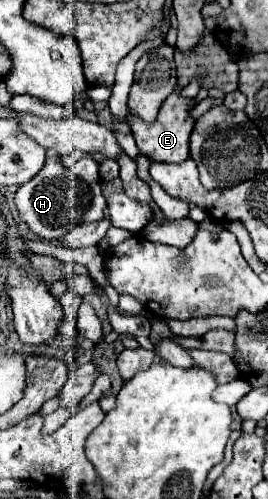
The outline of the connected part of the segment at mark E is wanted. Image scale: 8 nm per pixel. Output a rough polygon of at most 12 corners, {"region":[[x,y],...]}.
{"region":[[172,93],[156,121],[128,113],[140,153],[182,163],[196,125],[196,99]]}

